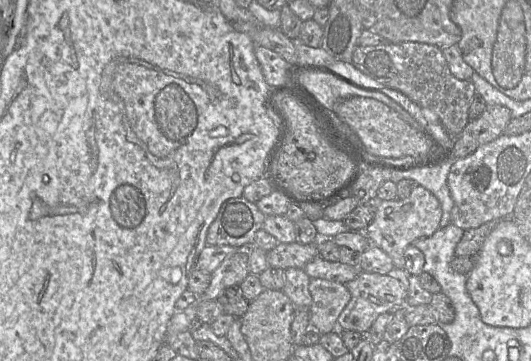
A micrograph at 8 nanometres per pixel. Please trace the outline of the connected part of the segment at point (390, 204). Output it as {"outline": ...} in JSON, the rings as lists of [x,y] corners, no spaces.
{"outline":[[[418,185],[411,194],[404,199],[383,200],[376,210],[375,217],[366,229],[366,237],[372,245],[381,248],[393,260],[395,273],[397,275],[406,275],[404,272],[404,251],[417,239],[427,238],[434,234],[440,228],[442,218],[442,207],[439,200],[429,190]]]}

